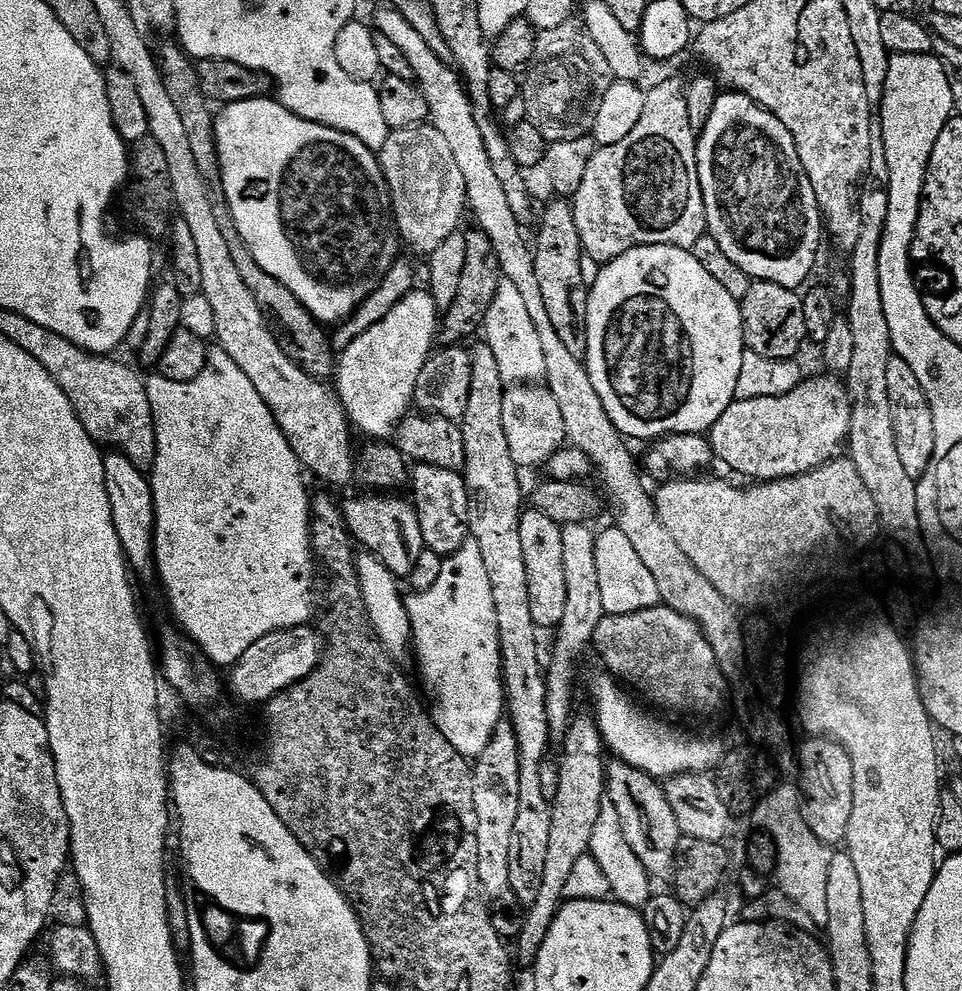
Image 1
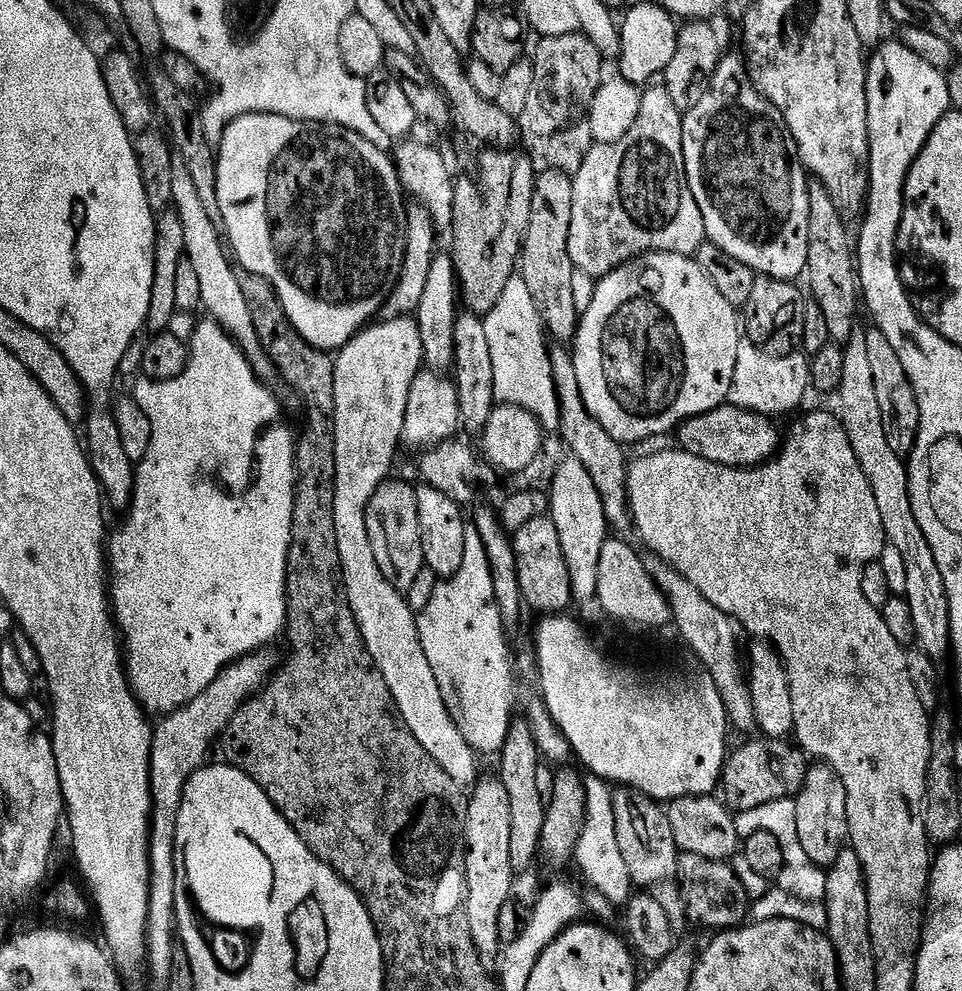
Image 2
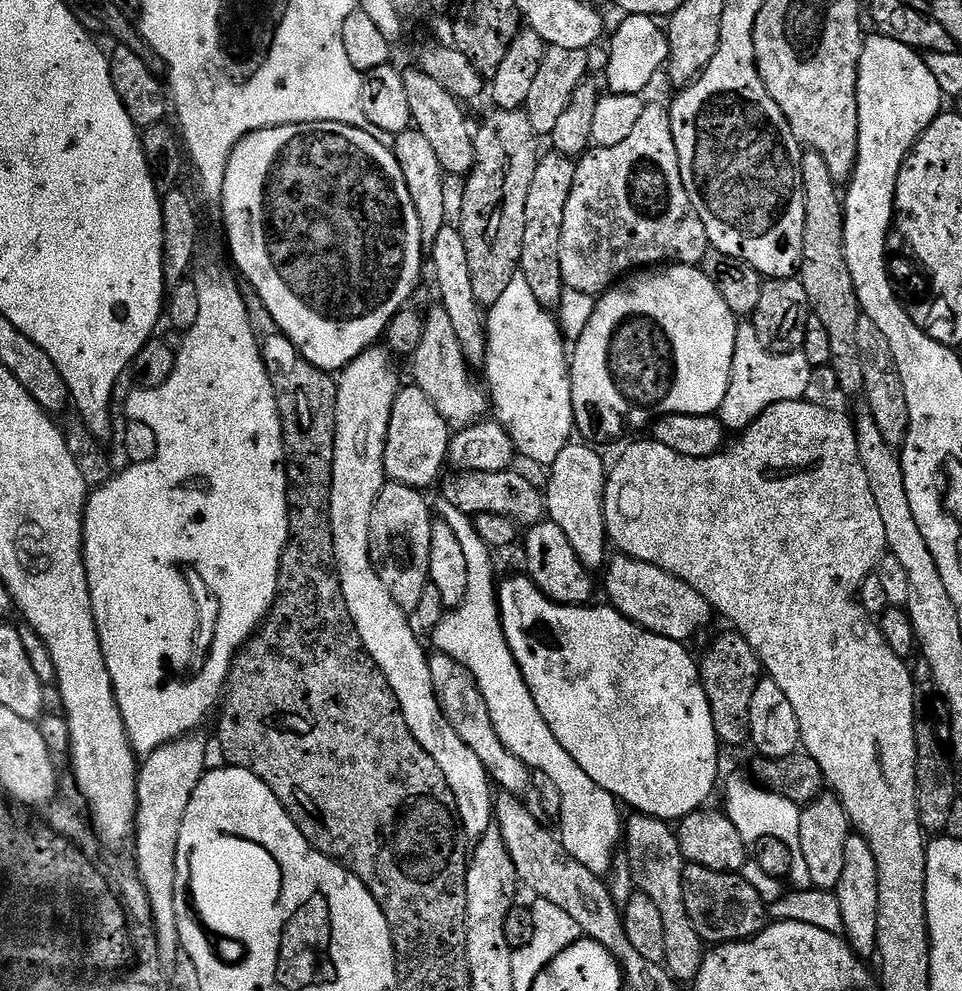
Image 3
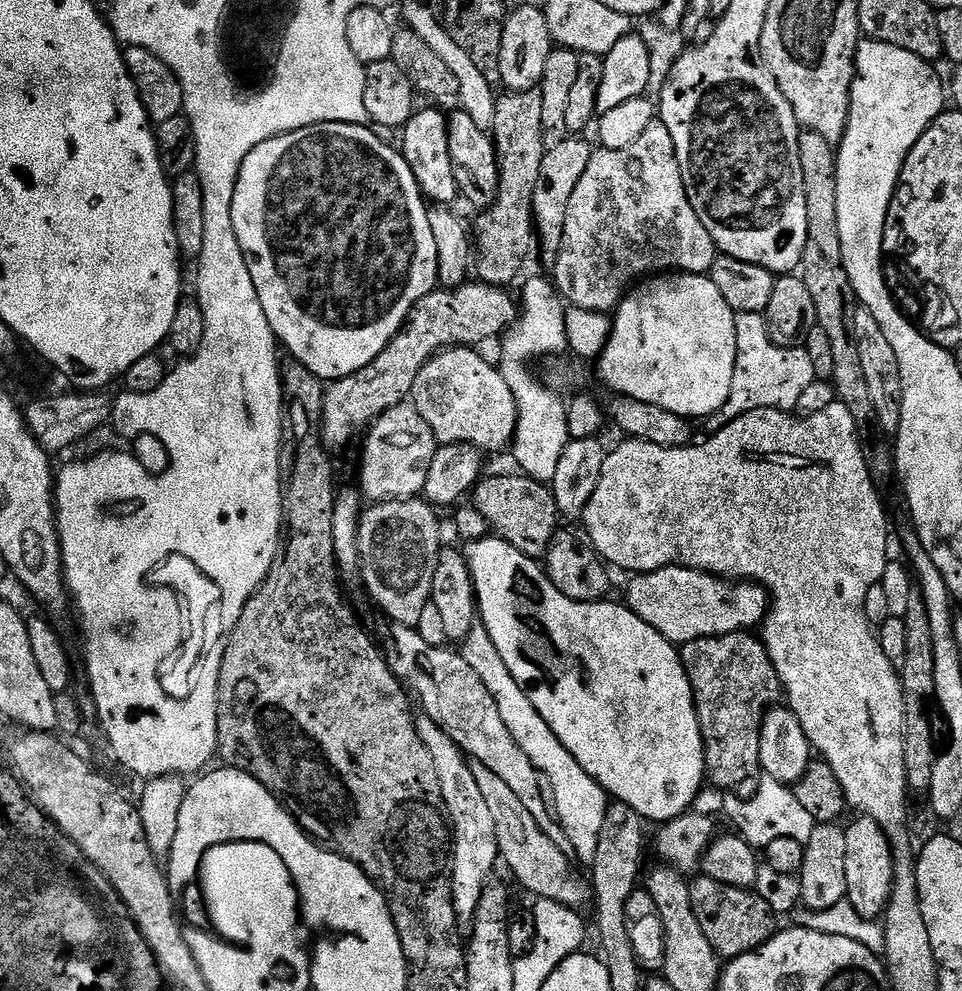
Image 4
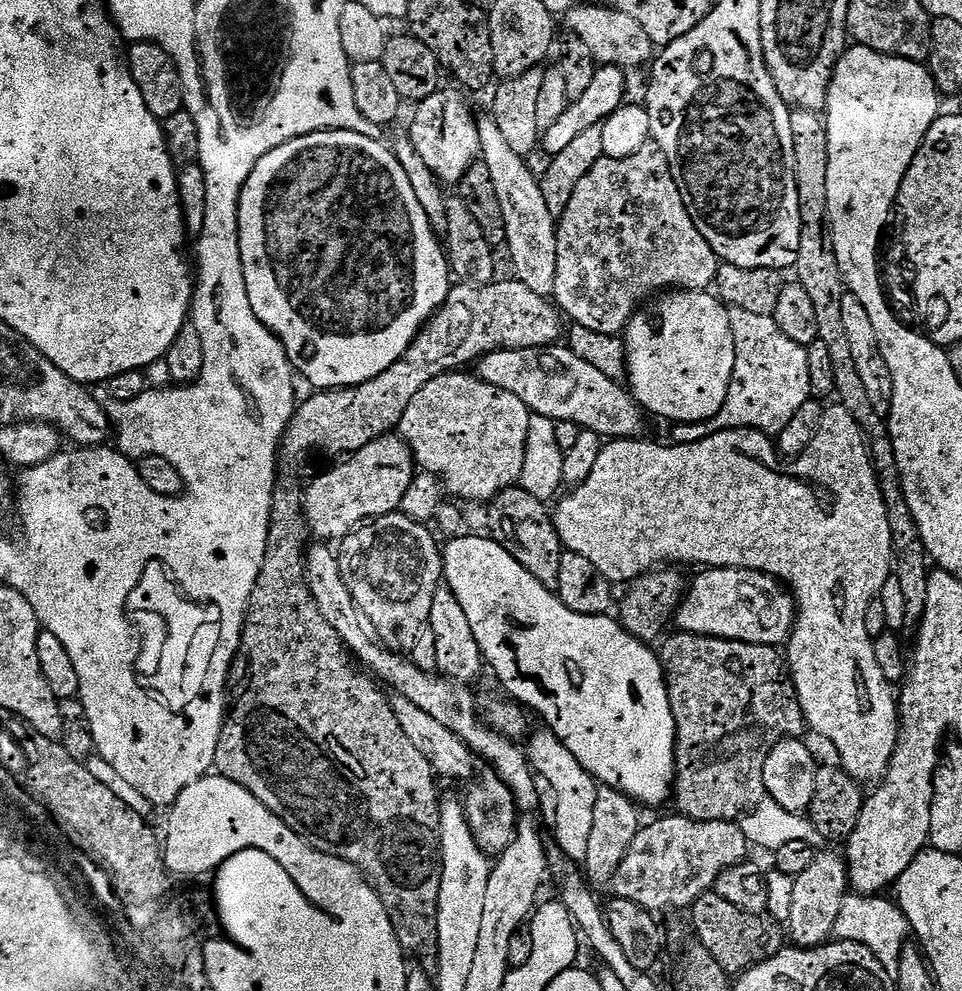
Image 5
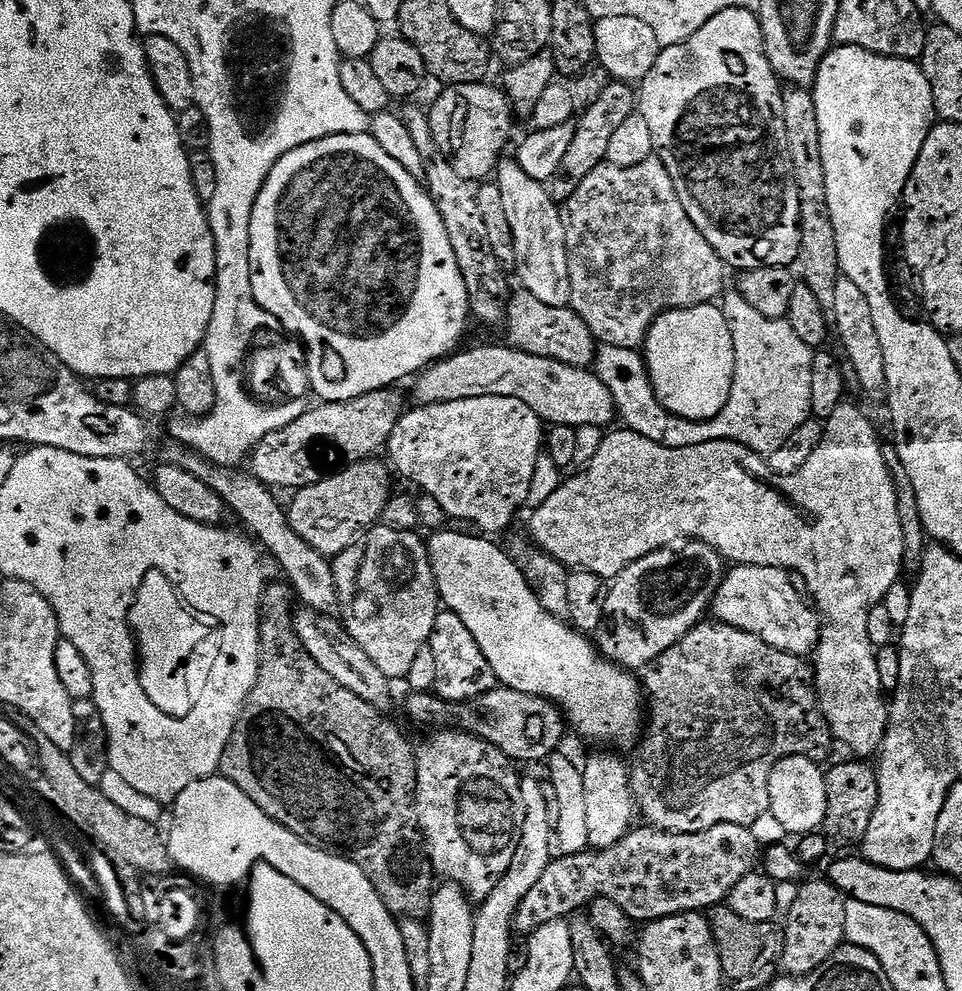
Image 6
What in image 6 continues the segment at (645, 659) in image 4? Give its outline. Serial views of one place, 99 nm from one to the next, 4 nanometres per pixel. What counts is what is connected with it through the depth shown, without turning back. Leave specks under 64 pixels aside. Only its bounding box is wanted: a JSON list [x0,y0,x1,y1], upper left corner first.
[426,530,642,745]

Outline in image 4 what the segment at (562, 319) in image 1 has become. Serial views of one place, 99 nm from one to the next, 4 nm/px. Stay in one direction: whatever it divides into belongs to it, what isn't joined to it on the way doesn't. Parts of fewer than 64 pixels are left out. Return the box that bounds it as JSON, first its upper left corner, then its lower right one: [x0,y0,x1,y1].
[531,138,594,254]

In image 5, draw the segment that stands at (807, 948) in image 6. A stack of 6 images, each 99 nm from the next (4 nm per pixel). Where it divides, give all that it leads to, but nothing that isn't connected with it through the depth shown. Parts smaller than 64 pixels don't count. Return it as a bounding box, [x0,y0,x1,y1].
[786,851,850,948]

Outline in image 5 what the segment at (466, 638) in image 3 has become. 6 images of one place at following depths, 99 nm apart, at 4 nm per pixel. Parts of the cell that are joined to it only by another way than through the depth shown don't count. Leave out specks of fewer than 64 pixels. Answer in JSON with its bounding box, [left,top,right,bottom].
[527,730,598,862]

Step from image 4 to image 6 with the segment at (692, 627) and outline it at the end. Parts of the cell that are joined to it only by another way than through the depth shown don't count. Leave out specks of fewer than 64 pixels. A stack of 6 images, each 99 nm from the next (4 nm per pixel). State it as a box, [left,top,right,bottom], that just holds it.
[711,564,822,657]

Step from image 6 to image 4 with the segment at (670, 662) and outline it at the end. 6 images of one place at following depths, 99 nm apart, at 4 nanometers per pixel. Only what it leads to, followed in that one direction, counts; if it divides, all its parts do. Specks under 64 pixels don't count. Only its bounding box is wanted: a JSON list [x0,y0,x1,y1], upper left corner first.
[679,632,782,788]

